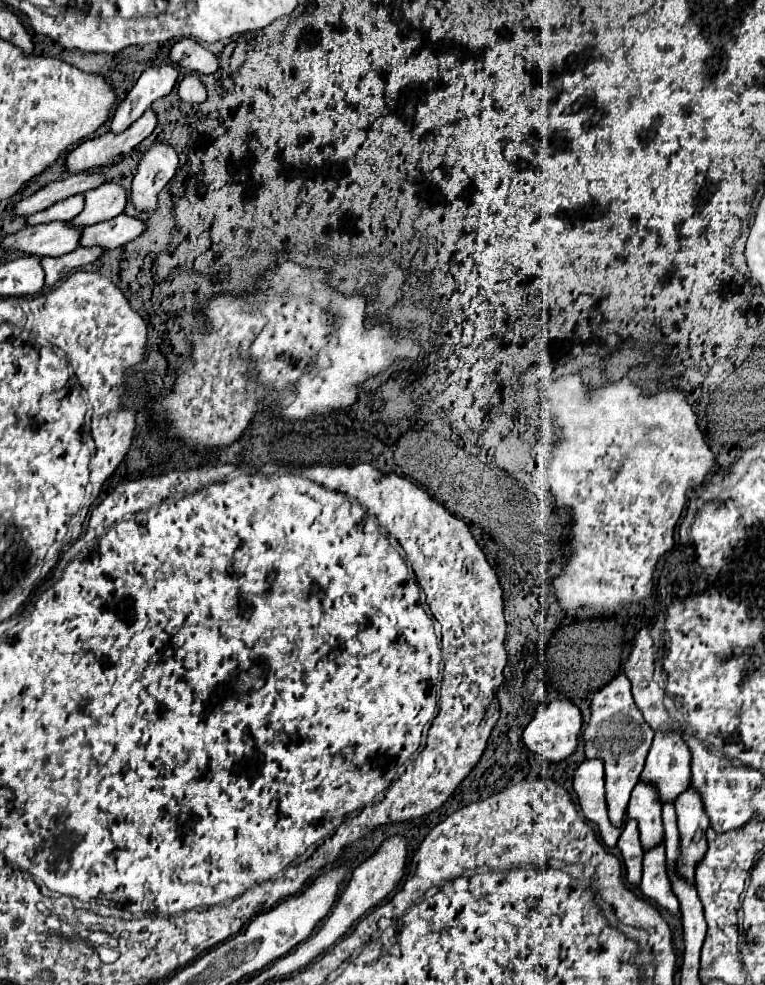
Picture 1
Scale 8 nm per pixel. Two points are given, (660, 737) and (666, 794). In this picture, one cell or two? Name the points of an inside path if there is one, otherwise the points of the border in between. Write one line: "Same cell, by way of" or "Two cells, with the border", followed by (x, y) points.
Same cell, by way of (668, 780)

